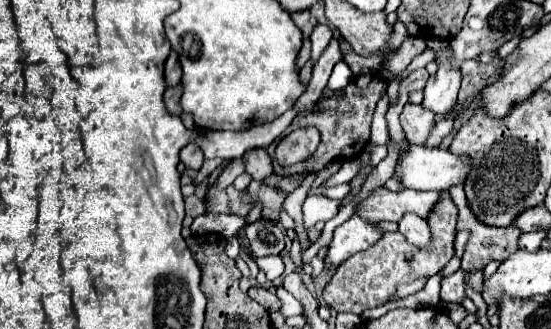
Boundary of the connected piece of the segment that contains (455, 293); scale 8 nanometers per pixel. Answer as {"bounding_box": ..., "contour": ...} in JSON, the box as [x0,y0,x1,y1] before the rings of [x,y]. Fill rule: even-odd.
{"bounding_box":[441,270,465,304],"contour":[[[457,270],[455,274],[449,274],[441,282],[441,300],[443,302],[455,302],[459,304],[465,298],[465,272]]]}

